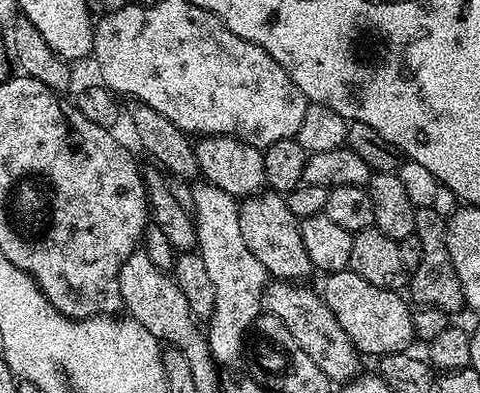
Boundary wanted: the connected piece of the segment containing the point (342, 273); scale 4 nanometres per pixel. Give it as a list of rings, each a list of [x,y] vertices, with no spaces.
[[[348,268],[329,271],[325,278],[326,283],[320,286],[322,298],[328,308],[332,308],[332,316],[340,320],[340,328],[348,332],[348,340],[352,340],[359,352],[381,356],[400,354],[411,349],[410,342],[415,341],[412,306],[399,291],[376,288],[376,284],[368,284],[364,276],[356,276],[356,272]]]

